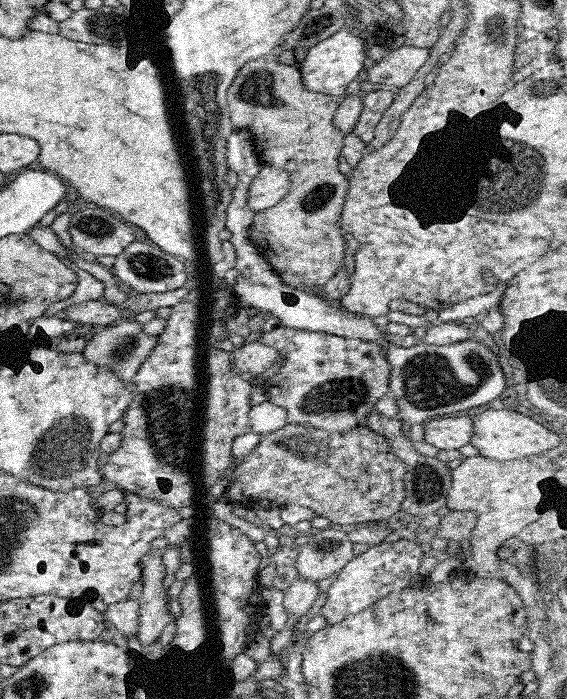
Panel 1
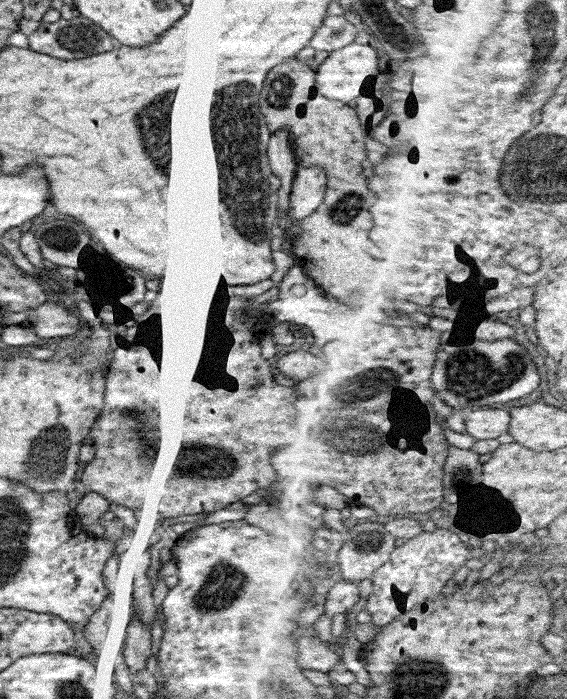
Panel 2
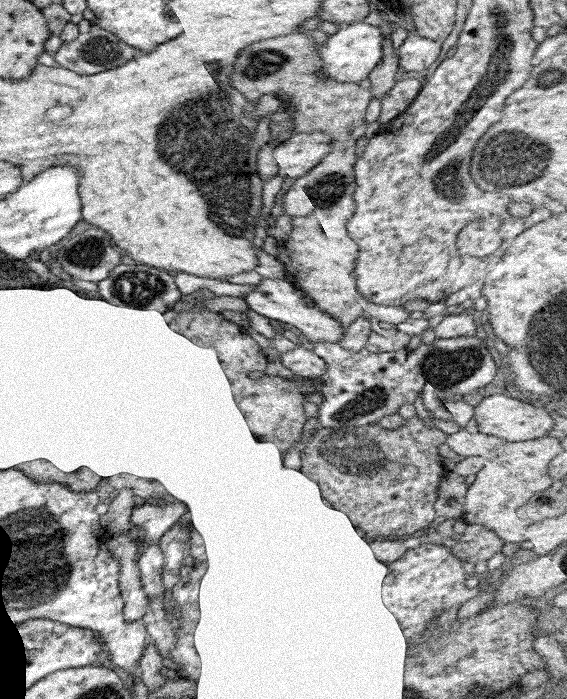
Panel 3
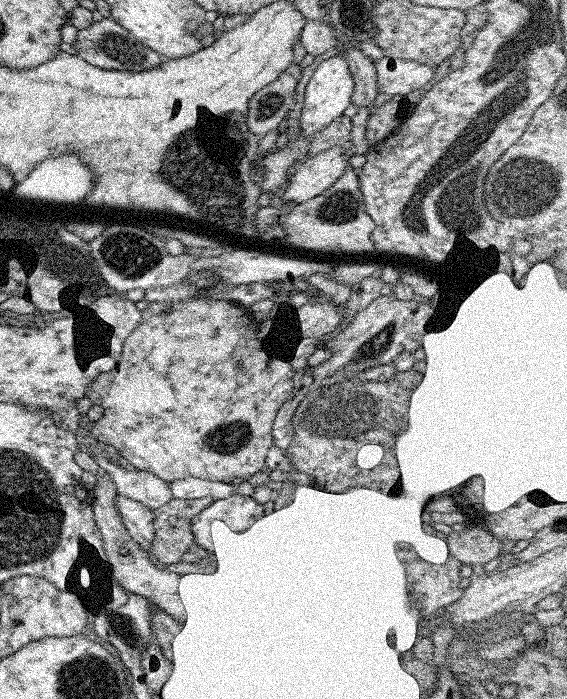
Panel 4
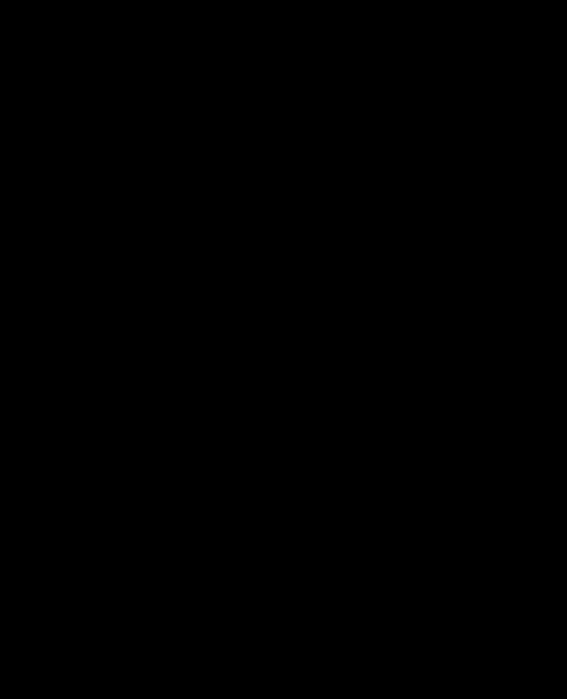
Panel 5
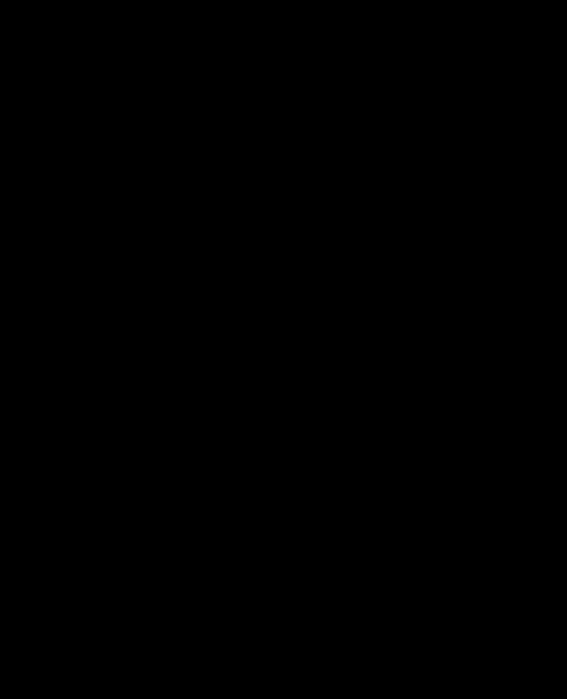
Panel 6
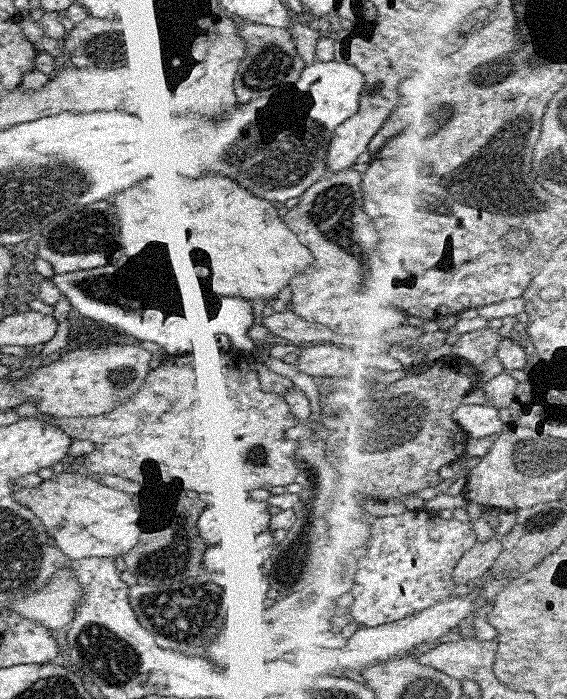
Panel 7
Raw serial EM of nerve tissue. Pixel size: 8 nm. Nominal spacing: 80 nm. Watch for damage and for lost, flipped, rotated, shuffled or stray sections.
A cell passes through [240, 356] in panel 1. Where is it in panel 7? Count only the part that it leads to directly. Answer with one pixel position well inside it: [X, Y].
[320, 361]

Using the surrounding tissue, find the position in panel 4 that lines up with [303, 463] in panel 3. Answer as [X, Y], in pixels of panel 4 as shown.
[284, 440]

